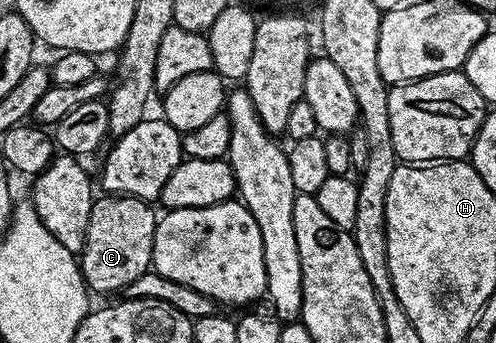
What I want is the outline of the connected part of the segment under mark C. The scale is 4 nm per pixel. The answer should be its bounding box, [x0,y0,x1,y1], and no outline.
[81,194,157,294]

